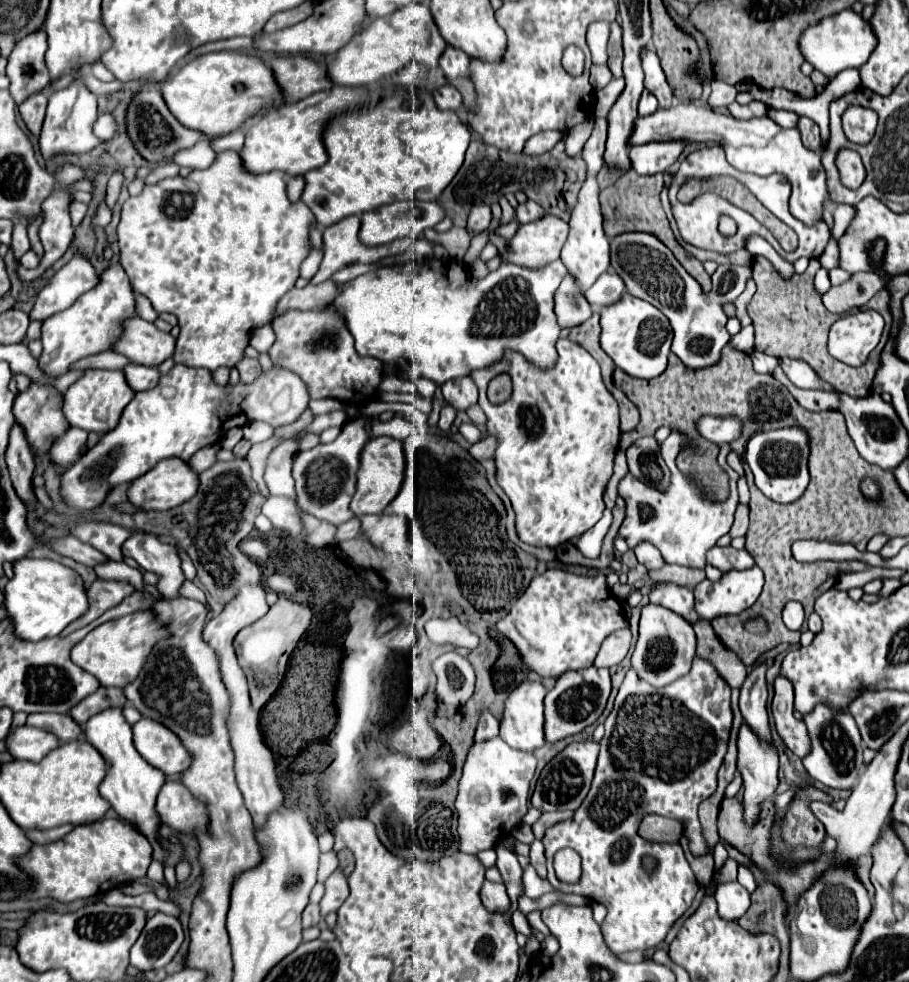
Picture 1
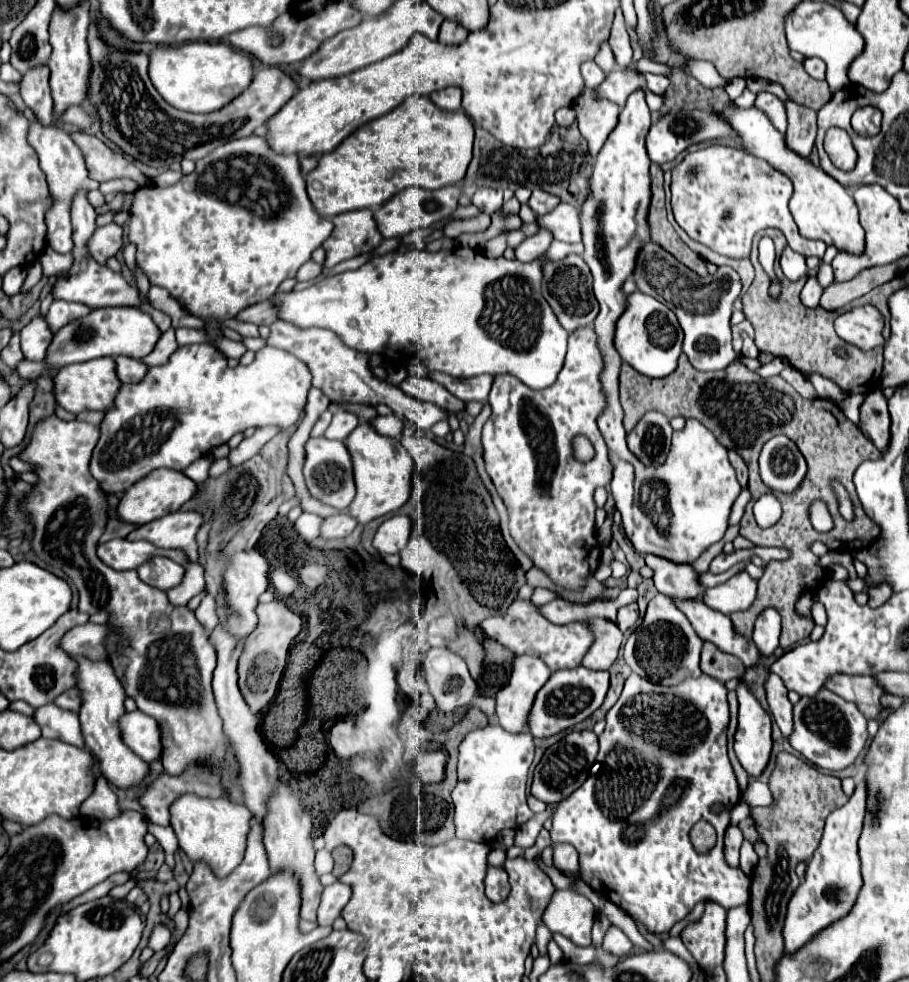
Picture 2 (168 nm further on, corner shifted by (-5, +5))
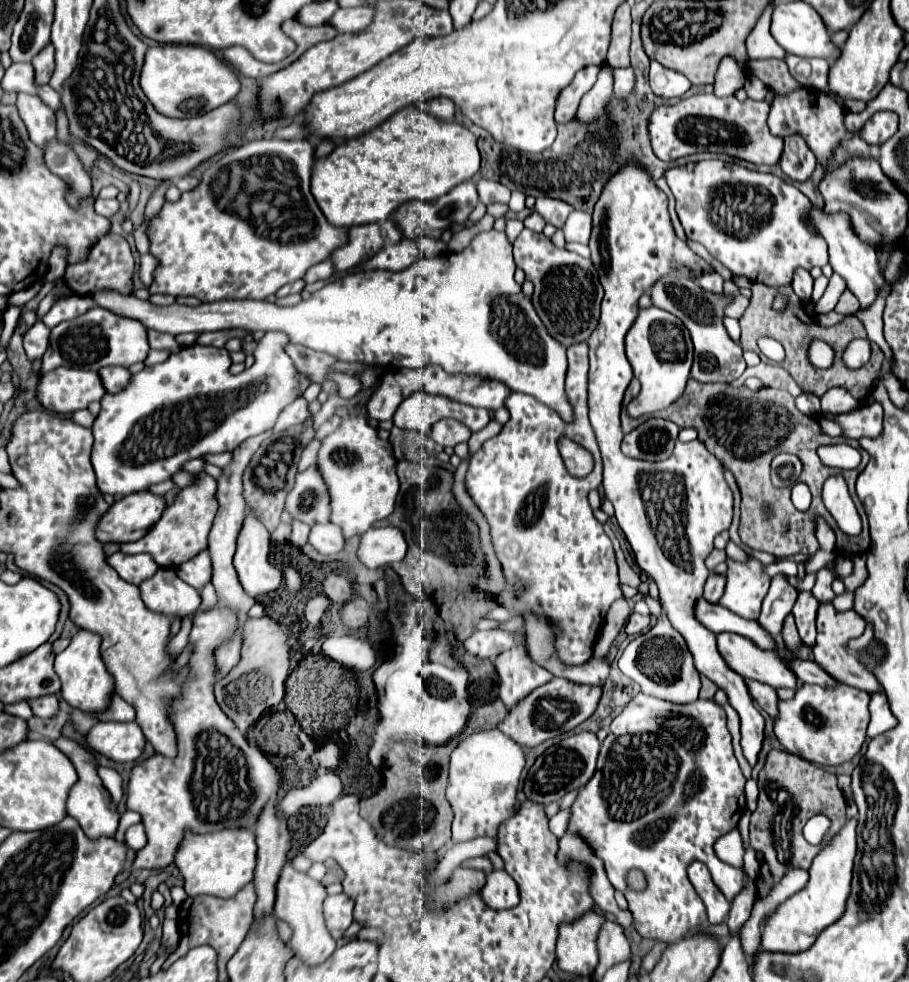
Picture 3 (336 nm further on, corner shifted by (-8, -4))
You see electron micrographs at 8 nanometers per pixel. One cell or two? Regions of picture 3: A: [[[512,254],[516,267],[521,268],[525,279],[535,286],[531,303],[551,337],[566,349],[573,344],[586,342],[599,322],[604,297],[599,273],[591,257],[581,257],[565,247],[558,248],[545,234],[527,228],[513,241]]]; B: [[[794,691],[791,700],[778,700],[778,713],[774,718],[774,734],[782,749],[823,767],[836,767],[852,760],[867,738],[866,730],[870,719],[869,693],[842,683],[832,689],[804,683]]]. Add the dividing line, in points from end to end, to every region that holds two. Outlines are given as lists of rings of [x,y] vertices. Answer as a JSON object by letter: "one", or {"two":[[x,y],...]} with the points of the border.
{"A":"one","B":"one"}

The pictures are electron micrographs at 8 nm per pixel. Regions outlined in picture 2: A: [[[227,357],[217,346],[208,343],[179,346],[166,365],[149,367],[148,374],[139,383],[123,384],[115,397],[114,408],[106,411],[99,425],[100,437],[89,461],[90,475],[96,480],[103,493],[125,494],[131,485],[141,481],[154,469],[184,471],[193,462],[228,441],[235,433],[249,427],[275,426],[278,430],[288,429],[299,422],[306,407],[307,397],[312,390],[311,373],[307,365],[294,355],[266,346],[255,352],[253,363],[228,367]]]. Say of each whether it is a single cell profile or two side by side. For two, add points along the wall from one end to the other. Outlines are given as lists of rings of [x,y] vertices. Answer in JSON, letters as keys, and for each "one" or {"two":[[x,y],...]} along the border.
{"A":"one"}

